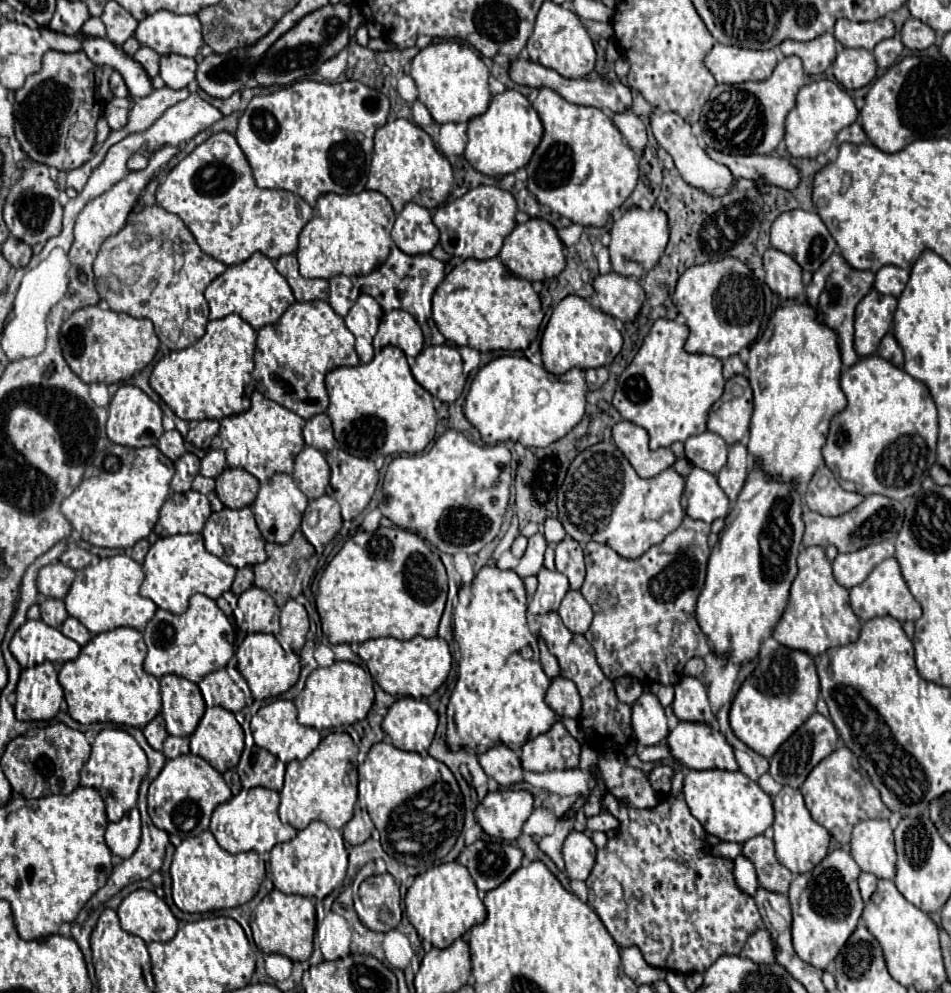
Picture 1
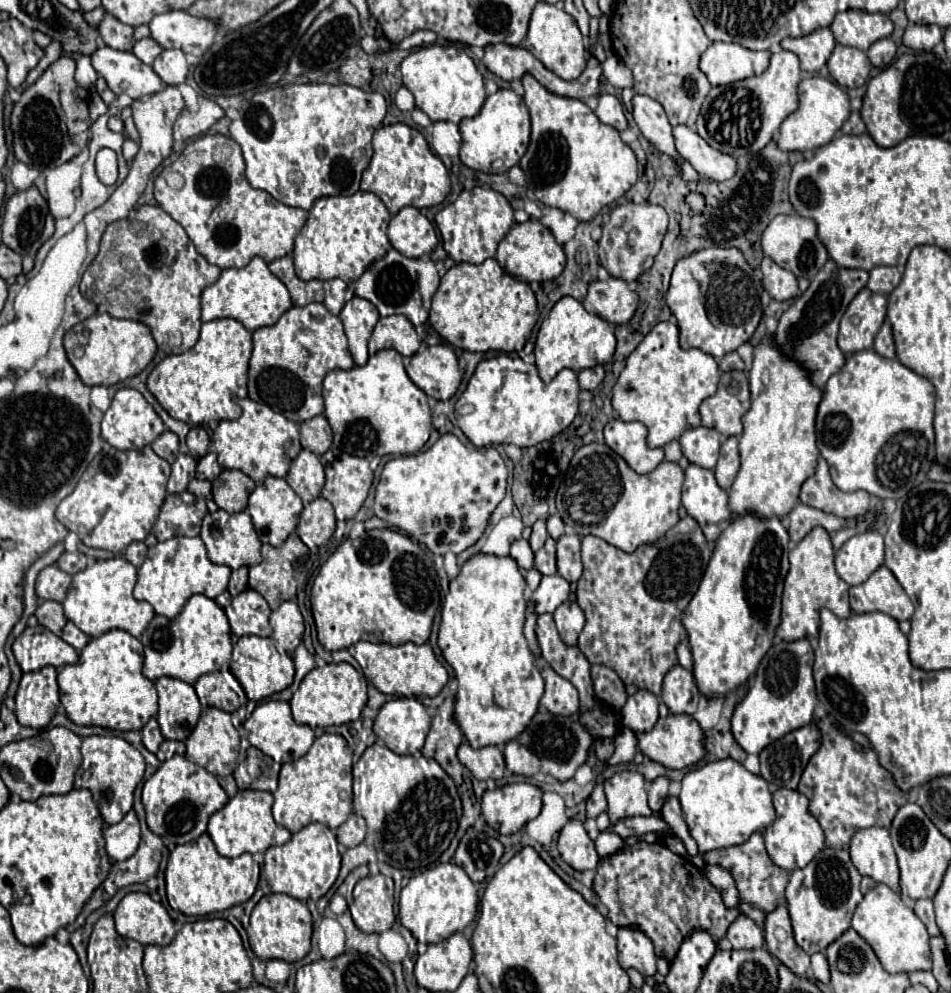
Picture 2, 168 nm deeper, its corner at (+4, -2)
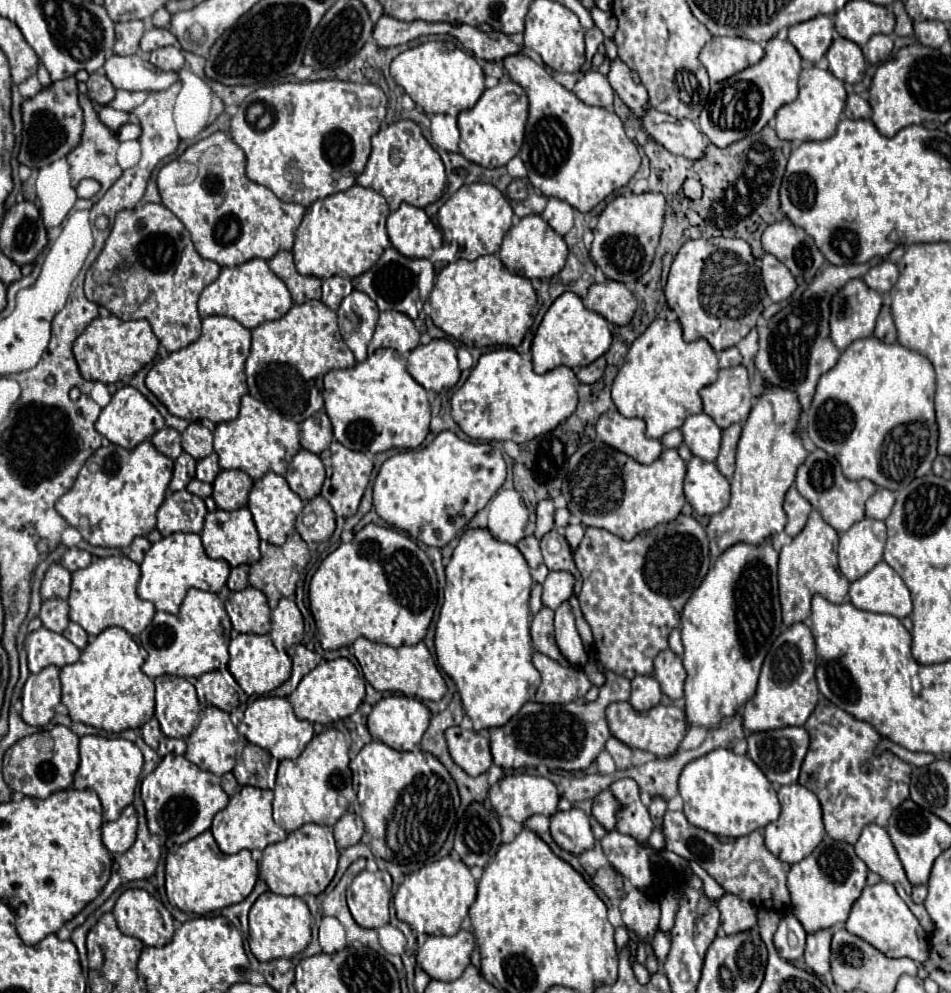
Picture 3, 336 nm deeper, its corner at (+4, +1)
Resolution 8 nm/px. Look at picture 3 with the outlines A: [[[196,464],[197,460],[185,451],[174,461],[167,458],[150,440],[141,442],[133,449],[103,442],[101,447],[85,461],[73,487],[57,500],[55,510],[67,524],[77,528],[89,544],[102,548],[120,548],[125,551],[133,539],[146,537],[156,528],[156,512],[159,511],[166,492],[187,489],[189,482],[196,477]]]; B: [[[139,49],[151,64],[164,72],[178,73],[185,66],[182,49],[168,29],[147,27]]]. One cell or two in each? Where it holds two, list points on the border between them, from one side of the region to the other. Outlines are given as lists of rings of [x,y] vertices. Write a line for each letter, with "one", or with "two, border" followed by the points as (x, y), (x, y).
A: two, border (174, 461), (172, 474), (167, 484), (168, 490)
B: two, border (178, 46), (164, 45), (157, 47), (148, 56)

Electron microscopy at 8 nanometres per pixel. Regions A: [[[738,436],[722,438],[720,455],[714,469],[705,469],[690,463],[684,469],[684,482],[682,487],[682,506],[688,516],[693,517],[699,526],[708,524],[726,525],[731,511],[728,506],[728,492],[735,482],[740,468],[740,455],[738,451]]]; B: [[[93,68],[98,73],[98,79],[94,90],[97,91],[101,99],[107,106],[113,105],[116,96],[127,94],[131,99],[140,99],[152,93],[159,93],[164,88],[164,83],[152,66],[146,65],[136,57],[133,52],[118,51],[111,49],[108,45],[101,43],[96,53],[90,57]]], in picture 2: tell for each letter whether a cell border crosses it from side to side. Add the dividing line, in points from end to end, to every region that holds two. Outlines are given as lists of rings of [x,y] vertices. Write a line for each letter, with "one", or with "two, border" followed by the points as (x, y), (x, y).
A: two, border (714, 469), (716, 482), (727, 492)
B: two, border (98, 76), (100, 75), (104, 79), (106, 85), (116, 95)

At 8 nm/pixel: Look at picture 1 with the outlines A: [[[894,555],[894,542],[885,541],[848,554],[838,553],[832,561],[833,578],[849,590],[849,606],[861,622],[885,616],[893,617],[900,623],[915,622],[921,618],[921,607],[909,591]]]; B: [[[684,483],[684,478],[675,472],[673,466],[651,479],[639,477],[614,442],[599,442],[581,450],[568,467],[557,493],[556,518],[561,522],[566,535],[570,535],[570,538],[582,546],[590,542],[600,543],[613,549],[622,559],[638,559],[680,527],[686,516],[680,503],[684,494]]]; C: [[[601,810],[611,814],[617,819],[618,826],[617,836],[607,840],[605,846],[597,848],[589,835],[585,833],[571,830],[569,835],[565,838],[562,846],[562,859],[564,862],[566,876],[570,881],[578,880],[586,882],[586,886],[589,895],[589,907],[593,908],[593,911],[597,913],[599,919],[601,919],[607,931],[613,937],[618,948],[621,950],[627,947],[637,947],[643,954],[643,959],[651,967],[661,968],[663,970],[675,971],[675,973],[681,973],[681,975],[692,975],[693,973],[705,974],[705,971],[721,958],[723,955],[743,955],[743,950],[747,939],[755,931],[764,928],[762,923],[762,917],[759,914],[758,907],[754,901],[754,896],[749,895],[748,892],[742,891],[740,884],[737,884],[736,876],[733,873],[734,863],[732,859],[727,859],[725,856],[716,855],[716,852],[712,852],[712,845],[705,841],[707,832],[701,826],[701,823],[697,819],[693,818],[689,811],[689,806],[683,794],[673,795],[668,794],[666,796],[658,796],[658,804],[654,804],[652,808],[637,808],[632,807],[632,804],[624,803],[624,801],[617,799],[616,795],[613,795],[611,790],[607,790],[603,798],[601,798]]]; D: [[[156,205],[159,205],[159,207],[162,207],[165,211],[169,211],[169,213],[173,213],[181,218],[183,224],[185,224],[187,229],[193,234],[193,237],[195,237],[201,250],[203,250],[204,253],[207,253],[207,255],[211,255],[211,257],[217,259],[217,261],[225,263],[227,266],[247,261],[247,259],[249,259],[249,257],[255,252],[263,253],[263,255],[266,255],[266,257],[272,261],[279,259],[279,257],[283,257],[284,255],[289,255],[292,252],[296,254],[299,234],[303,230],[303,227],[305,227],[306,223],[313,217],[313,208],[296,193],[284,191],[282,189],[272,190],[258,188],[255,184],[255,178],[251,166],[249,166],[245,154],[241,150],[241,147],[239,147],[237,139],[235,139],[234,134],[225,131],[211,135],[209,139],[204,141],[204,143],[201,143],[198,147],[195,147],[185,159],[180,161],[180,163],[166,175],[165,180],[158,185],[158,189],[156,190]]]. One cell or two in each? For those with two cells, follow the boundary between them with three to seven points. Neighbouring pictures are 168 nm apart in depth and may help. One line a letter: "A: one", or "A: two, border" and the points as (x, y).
A: two, border (893, 557), (889, 556), (881, 560), (860, 583), (855, 584), (849, 590)
B: one
C: two, border (598, 848), (590, 873), (585, 879), (586, 881)
D: one

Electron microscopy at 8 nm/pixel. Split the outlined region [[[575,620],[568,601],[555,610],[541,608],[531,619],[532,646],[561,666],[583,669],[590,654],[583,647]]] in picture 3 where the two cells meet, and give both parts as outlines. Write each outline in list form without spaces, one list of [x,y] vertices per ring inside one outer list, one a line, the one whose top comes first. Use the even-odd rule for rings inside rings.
[[[568,601],[563,602],[554,610],[554,632],[557,646],[571,667],[583,669],[590,654],[583,647],[582,639],[575,627],[575,620]]]
[[[544,607],[535,615],[532,615],[530,633],[532,646],[542,654],[559,662],[561,666],[571,667],[567,658],[561,654],[554,632],[554,610],[549,607]]]

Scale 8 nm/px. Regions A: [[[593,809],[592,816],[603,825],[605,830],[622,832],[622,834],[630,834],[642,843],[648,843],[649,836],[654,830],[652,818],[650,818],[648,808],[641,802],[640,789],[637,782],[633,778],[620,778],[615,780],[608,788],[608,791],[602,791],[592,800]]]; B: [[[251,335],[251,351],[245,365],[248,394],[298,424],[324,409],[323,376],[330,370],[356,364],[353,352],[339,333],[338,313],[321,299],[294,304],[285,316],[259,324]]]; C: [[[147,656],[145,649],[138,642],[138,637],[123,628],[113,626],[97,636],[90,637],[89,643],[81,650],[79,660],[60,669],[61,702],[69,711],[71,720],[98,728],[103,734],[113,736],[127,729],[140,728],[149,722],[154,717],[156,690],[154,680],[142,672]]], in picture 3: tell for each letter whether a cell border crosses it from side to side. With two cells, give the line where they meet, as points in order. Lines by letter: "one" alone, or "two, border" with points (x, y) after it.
A: two, border (608, 791), (619, 803), (619, 807), (615, 812), (614, 828)
B: one
C: one

